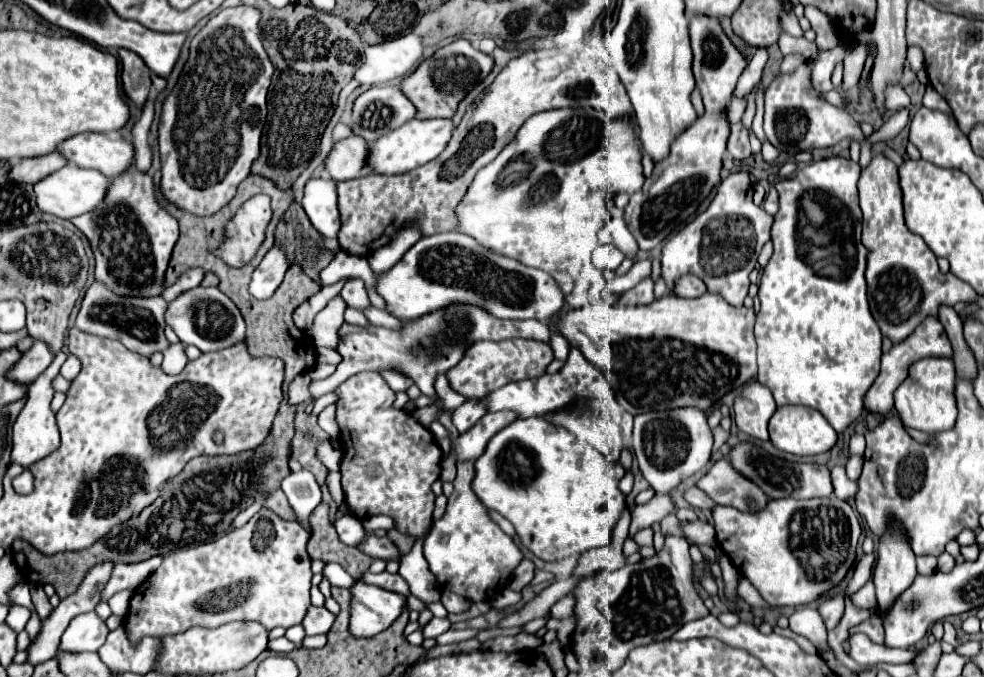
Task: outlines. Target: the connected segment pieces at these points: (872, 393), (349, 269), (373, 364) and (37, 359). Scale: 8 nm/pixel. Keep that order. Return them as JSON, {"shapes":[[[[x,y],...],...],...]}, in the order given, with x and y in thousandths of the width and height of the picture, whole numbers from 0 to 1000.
{"shapes":[[[[943,471],[943,474],[935,477],[935,483],[923,501],[919,501],[919,507],[911,507],[902,521],[896,524],[896,545],[894,545],[890,563],[886,566],[886,572],[878,583],[878,604],[882,610],[892,610],[892,613],[904,610],[909,601],[909,578],[923,557],[925,539],[929,539],[931,533],[941,530],[941,527],[967,527],[967,510],[965,510],[963,498],[959,495],[959,483],[953,471]]],[[[346,371],[339,386],[325,403],[325,412],[327,412],[327,421],[335,421],[335,418],[341,418],[343,412],[348,409],[366,409],[370,418],[372,418],[372,427],[374,427],[374,436],[378,439],[378,451],[382,456],[392,456],[392,448],[390,442],[386,442],[386,436],[382,433],[382,406],[378,403],[374,386],[370,380],[360,380],[360,377],[354,377],[352,371]]],[[[453,453],[453,459],[441,459],[439,465],[431,465],[425,474],[413,474],[411,477],[411,492],[396,489],[390,483],[362,483],[350,477],[343,489],[346,507],[343,507],[343,521],[348,524],[346,542],[341,551],[333,560],[327,563],[317,563],[315,566],[315,583],[317,586],[327,586],[329,581],[339,578],[356,560],[362,551],[368,548],[386,548],[390,542],[407,542],[411,536],[411,551],[421,560],[421,566],[427,572],[427,578],[435,586],[439,586],[441,600],[448,601],[449,591],[441,578],[441,560],[445,551],[453,551],[457,542],[461,542],[467,530],[470,521],[474,518],[480,504],[488,501],[498,501],[498,504],[508,504],[508,501],[520,501],[520,498],[530,498],[530,501],[559,501],[559,489],[555,489],[557,480],[553,477],[541,477],[541,474],[510,474],[510,471],[500,471],[498,465],[492,465],[484,453]]],[[[35,504],[35,510],[24,518],[22,527],[6,548],[6,554],[14,566],[33,566],[53,536],[53,530],[55,527],[49,518],[49,510]]]]}

